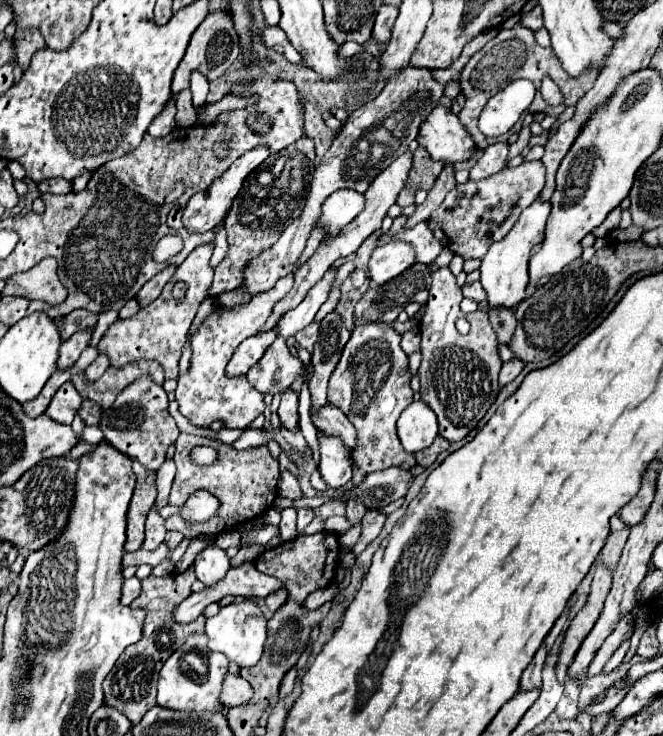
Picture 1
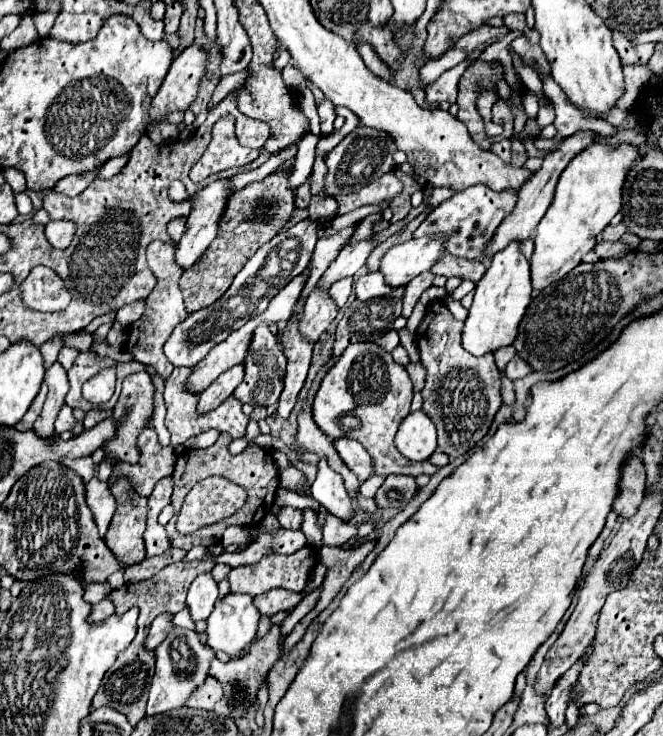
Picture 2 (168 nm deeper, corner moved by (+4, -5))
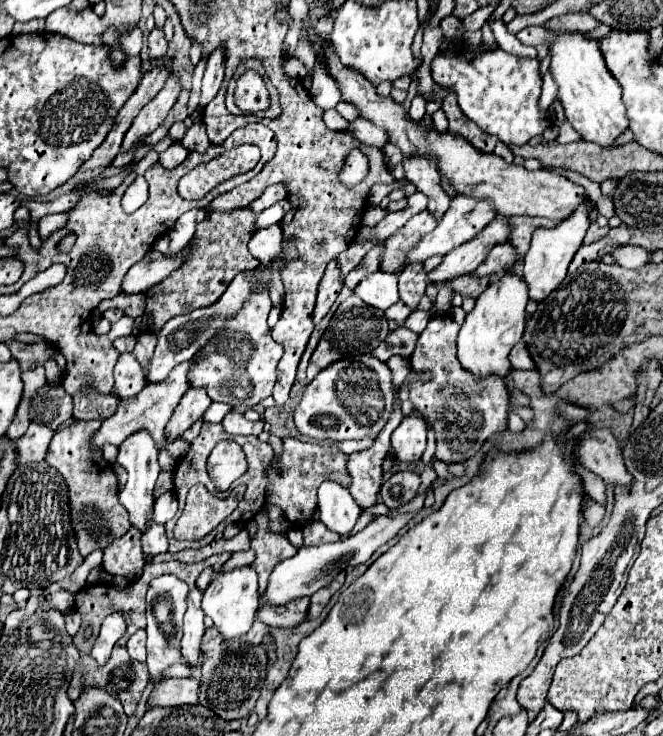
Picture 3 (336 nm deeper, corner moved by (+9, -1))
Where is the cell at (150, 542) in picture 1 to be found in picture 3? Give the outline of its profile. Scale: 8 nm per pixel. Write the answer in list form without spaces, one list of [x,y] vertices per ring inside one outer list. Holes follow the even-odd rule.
[[[150,520],[146,530],[142,532],[142,552],[146,556],[154,556],[154,554],[162,554],[166,550],[168,550],[168,538],[166,538],[164,526]]]

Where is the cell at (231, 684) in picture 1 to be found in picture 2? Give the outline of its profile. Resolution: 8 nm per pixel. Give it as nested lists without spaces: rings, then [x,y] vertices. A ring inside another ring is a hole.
[[[207,678],[207,682],[203,686],[199,686],[199,690],[195,690],[195,694],[191,694],[191,698],[187,698],[185,706],[199,708],[199,710],[213,710],[213,706],[221,698],[223,698],[221,682],[215,678]]]

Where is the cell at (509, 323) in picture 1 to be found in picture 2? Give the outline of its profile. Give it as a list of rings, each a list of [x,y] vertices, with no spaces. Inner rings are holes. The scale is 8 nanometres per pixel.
[[[509,346],[509,348],[501,348],[499,352],[495,352],[497,368],[503,372],[503,370],[505,370],[505,366],[507,366],[507,362],[509,362],[513,356],[515,356],[515,348],[513,348],[513,346]]]

